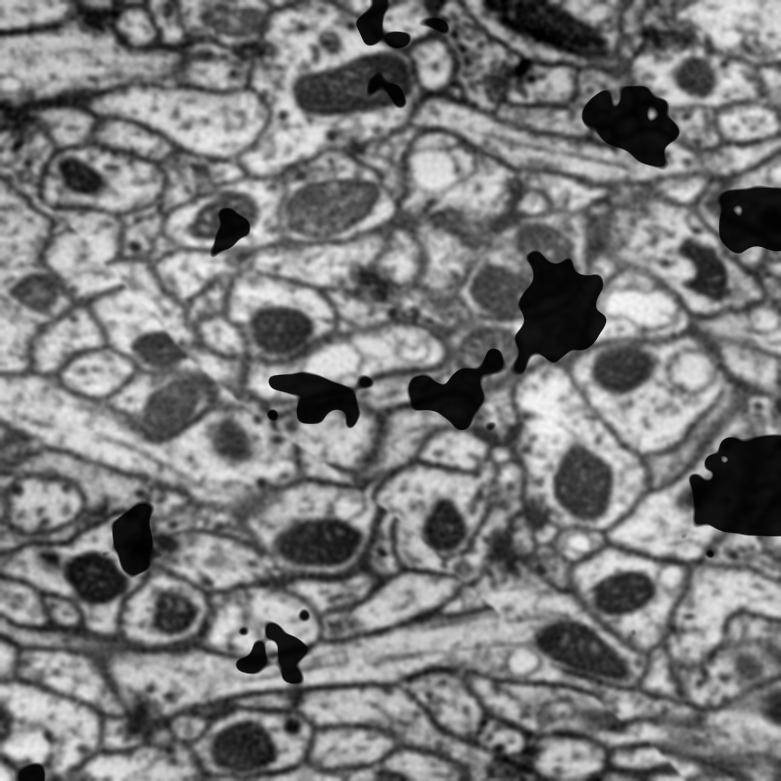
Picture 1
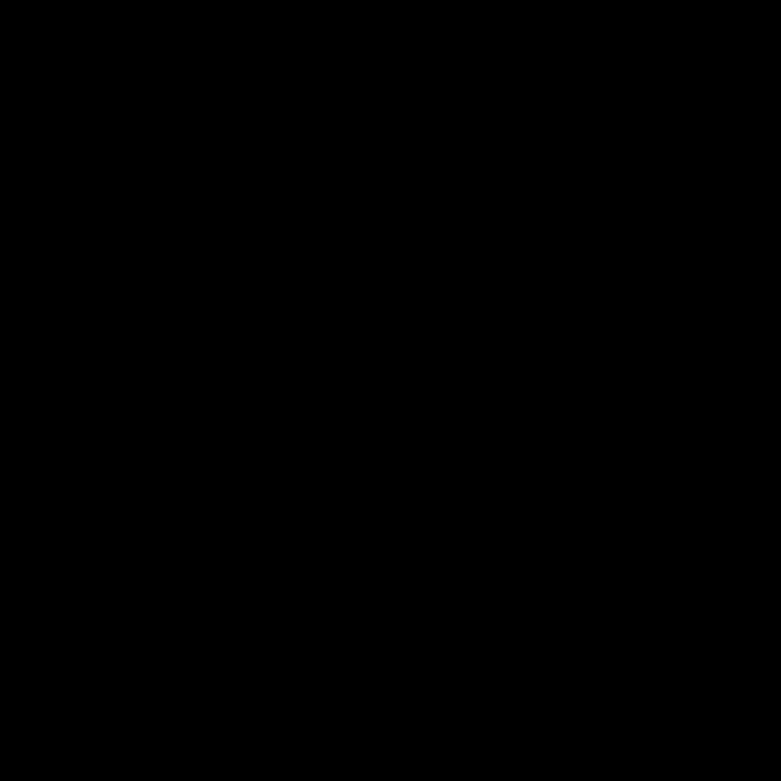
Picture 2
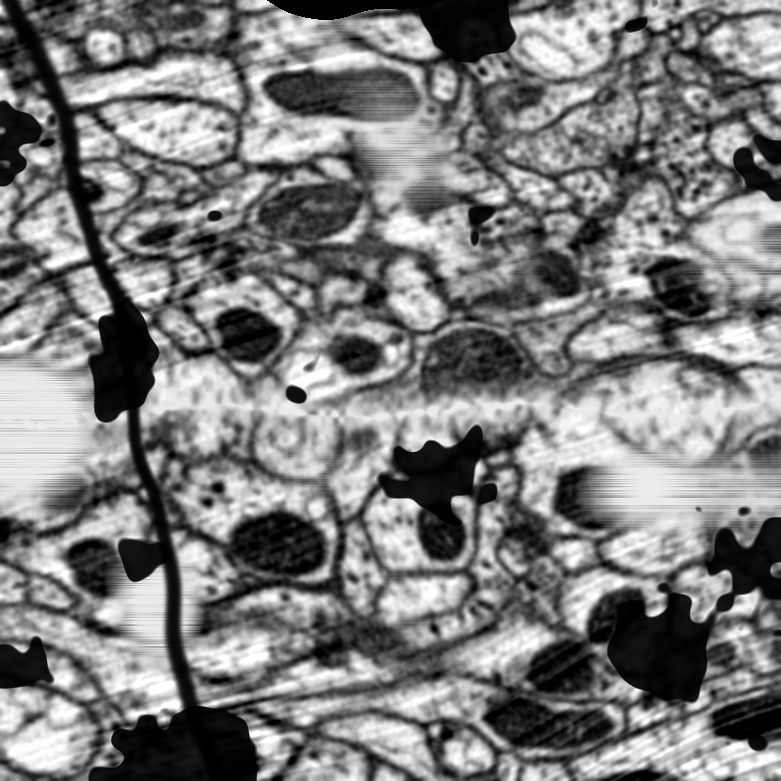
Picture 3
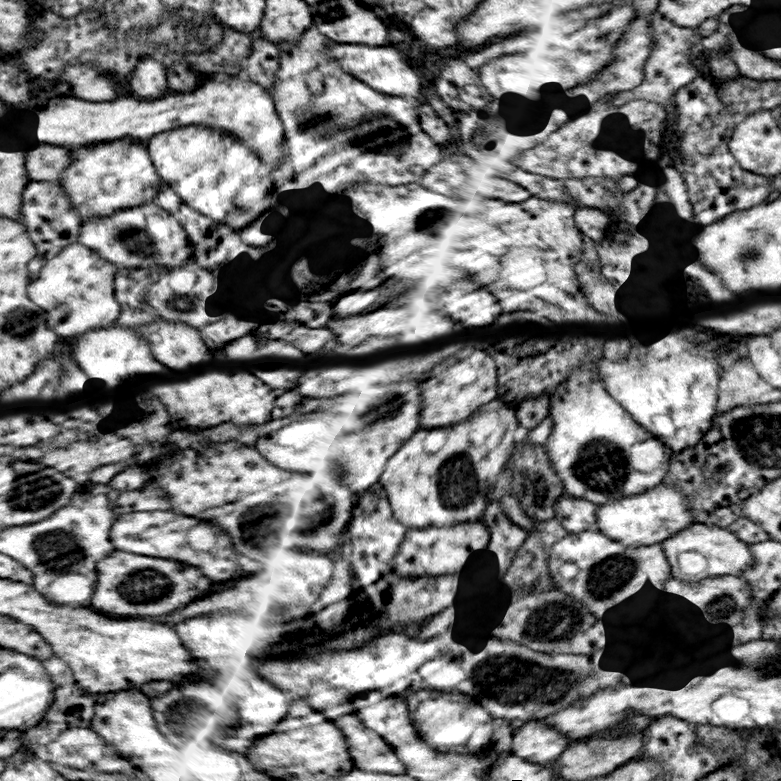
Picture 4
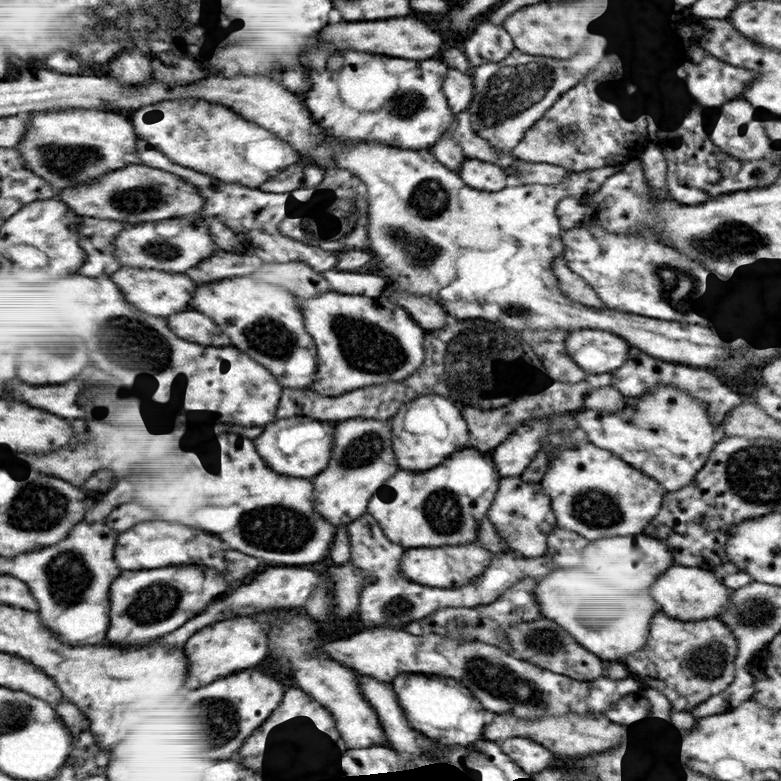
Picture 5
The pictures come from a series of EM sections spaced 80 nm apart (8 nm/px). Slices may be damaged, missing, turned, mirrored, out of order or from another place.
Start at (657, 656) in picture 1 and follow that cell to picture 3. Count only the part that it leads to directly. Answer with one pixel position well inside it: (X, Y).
(650, 711)

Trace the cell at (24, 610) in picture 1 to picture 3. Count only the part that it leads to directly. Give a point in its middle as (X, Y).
(0, 584)

